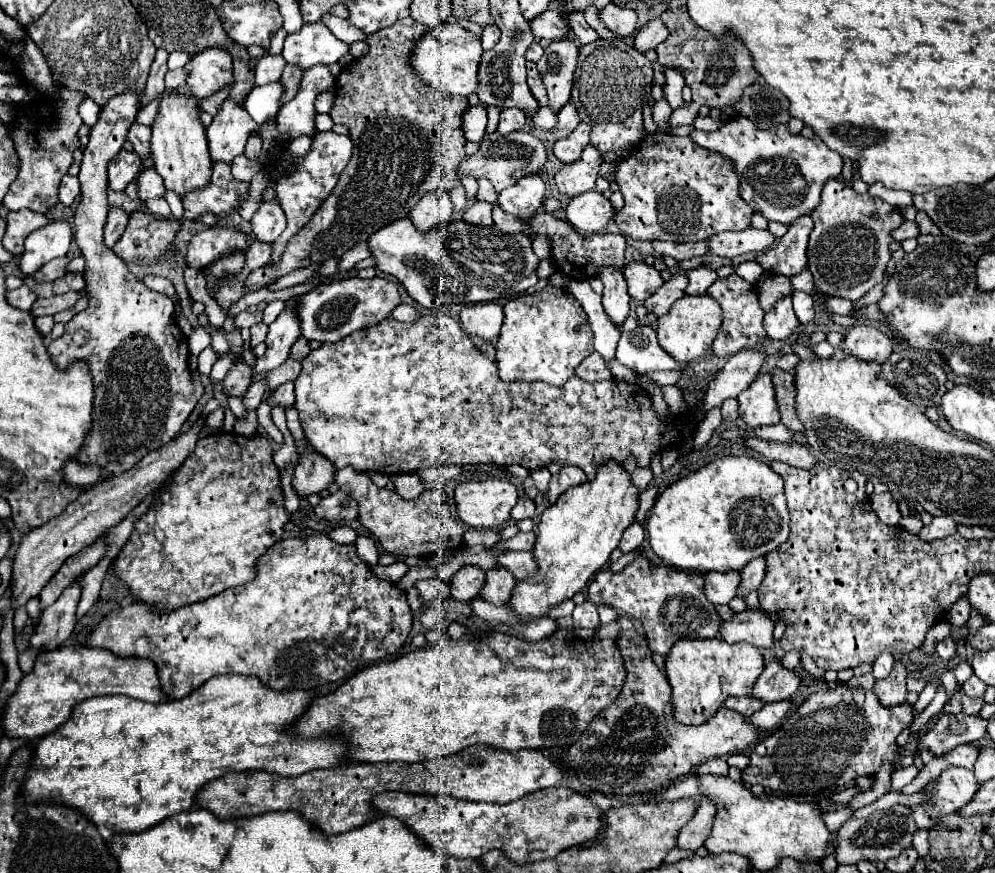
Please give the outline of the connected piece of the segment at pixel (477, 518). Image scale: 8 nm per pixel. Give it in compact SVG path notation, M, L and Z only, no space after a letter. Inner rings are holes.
M507 480L463 482L455 488L455 504L459 518L473 528L501 528L511 520L509 512L517 504L517 488Z

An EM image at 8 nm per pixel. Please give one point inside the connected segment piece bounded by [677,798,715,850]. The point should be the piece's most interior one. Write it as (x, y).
(693, 835)

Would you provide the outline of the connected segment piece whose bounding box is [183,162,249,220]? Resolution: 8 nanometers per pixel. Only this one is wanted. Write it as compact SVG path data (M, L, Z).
M217 162L213 164L213 176L203 190L193 190L183 198L183 220L195 220L201 214L231 212L237 210L247 198L249 184L231 178L231 166Z

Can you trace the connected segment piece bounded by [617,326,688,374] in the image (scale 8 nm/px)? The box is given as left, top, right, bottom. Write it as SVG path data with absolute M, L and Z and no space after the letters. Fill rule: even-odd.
M637 326L633 332L623 332L617 346L617 360L637 374L651 370L682 370L687 363L675 362L657 342L653 326Z

